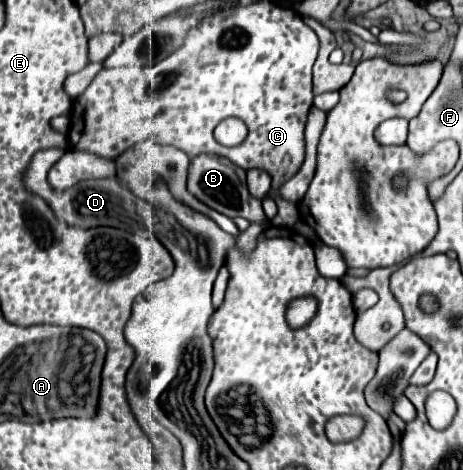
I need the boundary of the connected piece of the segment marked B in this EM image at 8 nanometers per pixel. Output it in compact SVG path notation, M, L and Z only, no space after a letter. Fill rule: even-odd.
M204 154L204 156L194 156L190 160L190 168L188 168L188 192L192 192L200 202L204 202L206 206L218 210L220 214L228 216L228 218L236 218L242 216L248 222L258 222L264 224L266 216L262 210L262 202L254 200L246 188L244 182L238 180L236 174L236 166L216 154ZM192 176L192 180L190 180Z

